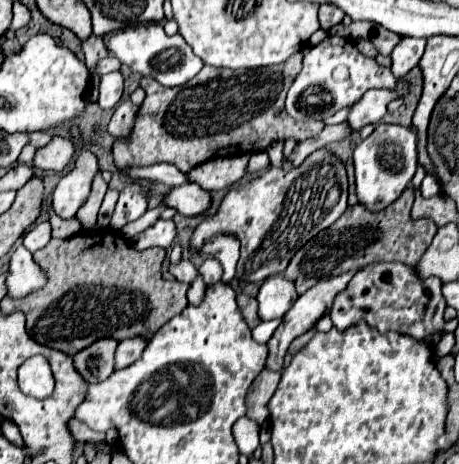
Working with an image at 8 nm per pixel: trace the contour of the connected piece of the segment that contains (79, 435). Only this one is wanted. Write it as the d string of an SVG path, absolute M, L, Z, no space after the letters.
M69 420L69 432L76 441L80 442L101 442L105 436L101 436L99 432L93 432L91 428L87 428L85 424L81 424L79 420Z

